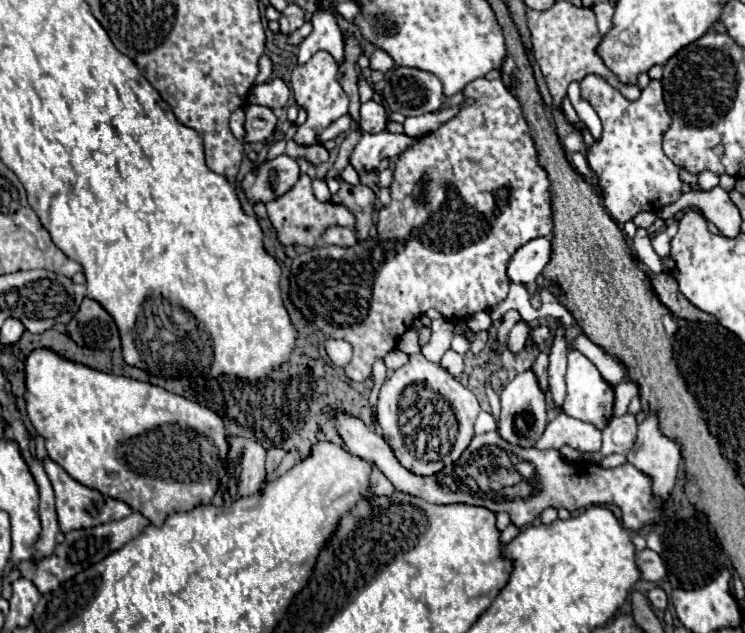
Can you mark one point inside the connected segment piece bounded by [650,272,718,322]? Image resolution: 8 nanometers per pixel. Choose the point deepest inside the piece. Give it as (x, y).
(664, 285)

